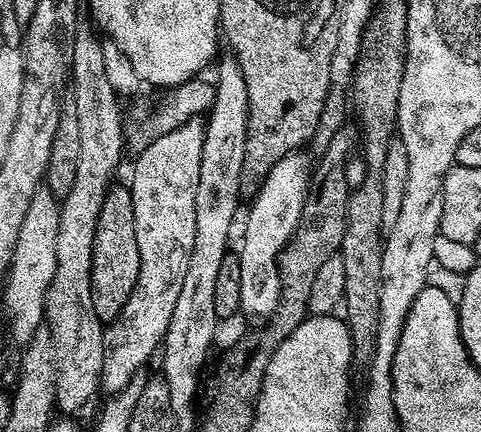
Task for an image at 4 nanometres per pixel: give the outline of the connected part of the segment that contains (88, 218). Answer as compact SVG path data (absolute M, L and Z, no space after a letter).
M84 28L76 29L75 43L73 44L73 60L71 61L71 77L69 79L69 98L74 102L77 108L77 124L81 127L81 161L77 163L77 176L73 180L73 188L69 188L69 192L61 200L59 208L59 223L57 224L57 270L53 272L53 284L49 284L49 292L45 300L45 308L43 313L45 315L46 329L51 331L51 339L53 340L53 356L55 357L55 402L60 411L64 410L64 415L75 416L71 414L79 414L91 401L95 398L95 393L100 393L101 387L99 384L99 377L101 376L101 368L103 367L103 339L105 337L105 324L97 316L97 312L93 308L93 296L91 295L91 269L93 268L93 240L97 232L97 220L99 213L103 207L103 201L107 195L109 187L112 185L113 179L111 177L115 174L115 169L119 166L119 157L123 154L123 114L119 111L119 102L121 102L120 95L116 94L113 84L109 84L109 76L105 76L105 56L103 55L105 46L104 43L99 43L100 35L94 29L83 30Z

